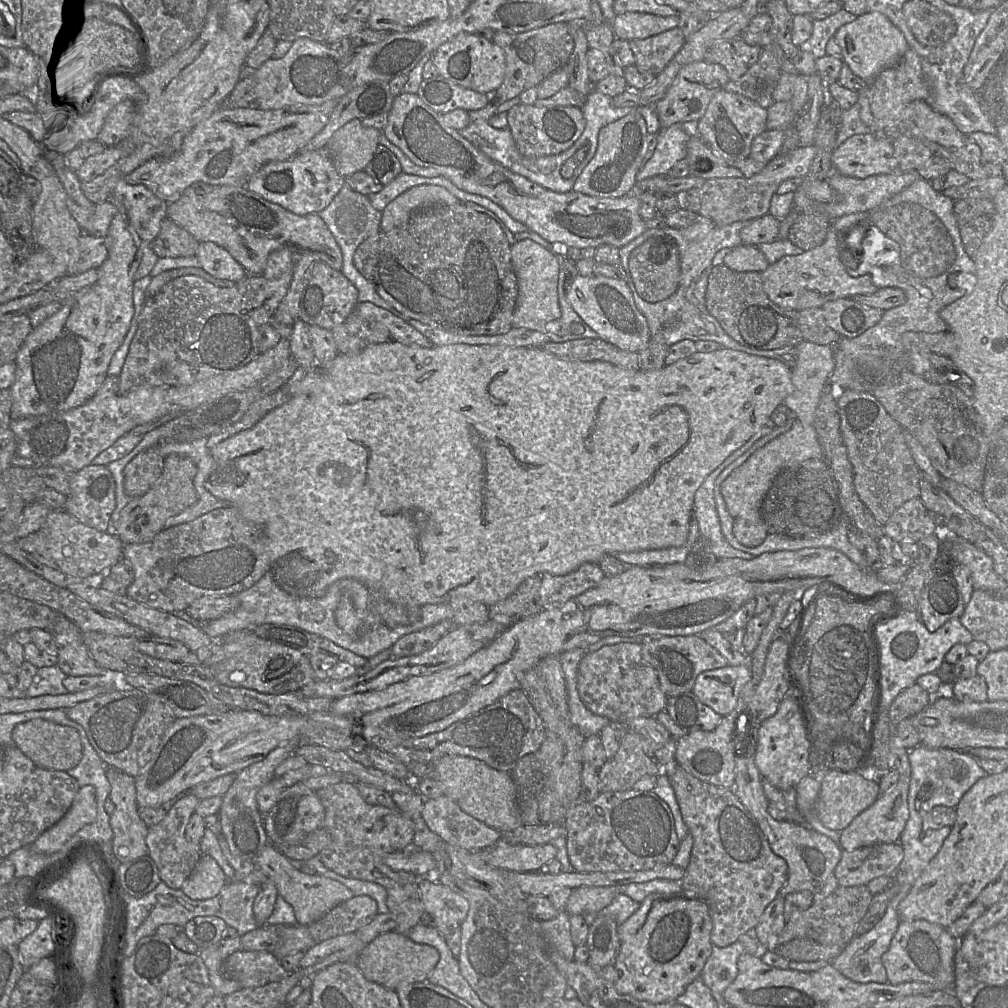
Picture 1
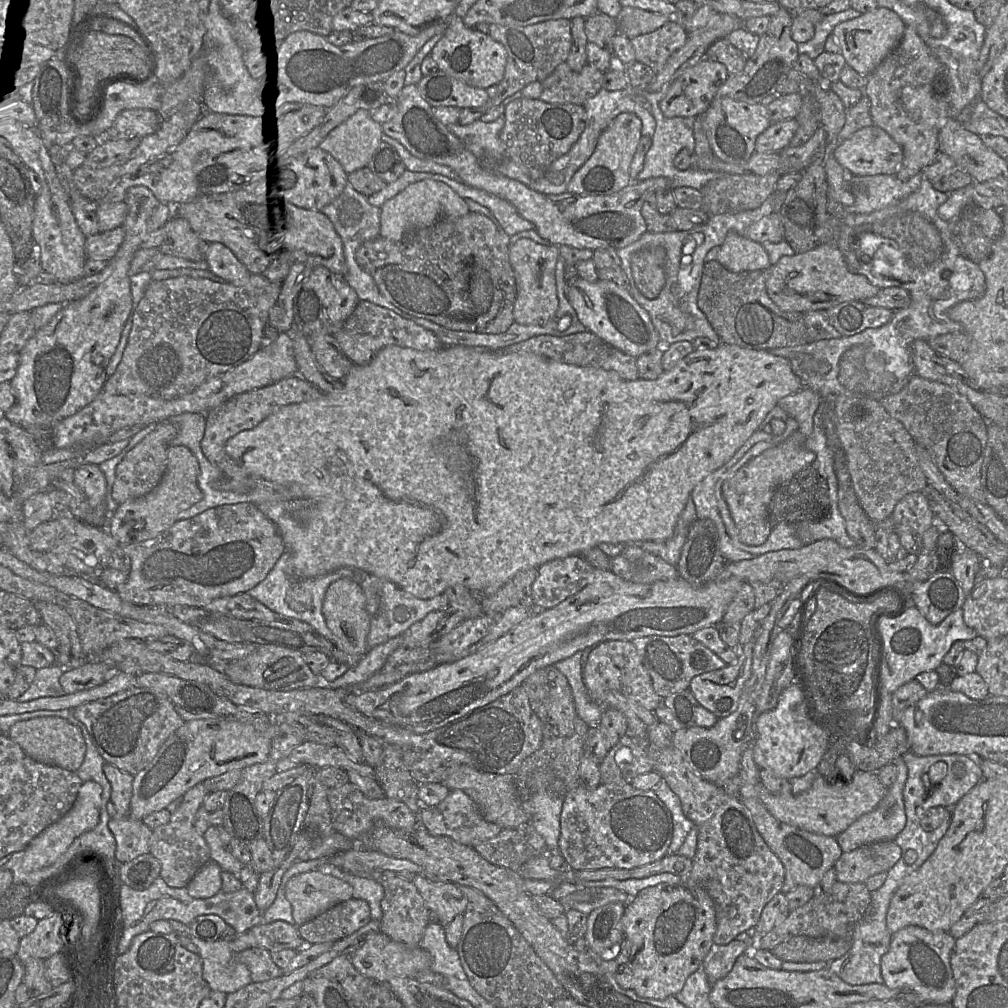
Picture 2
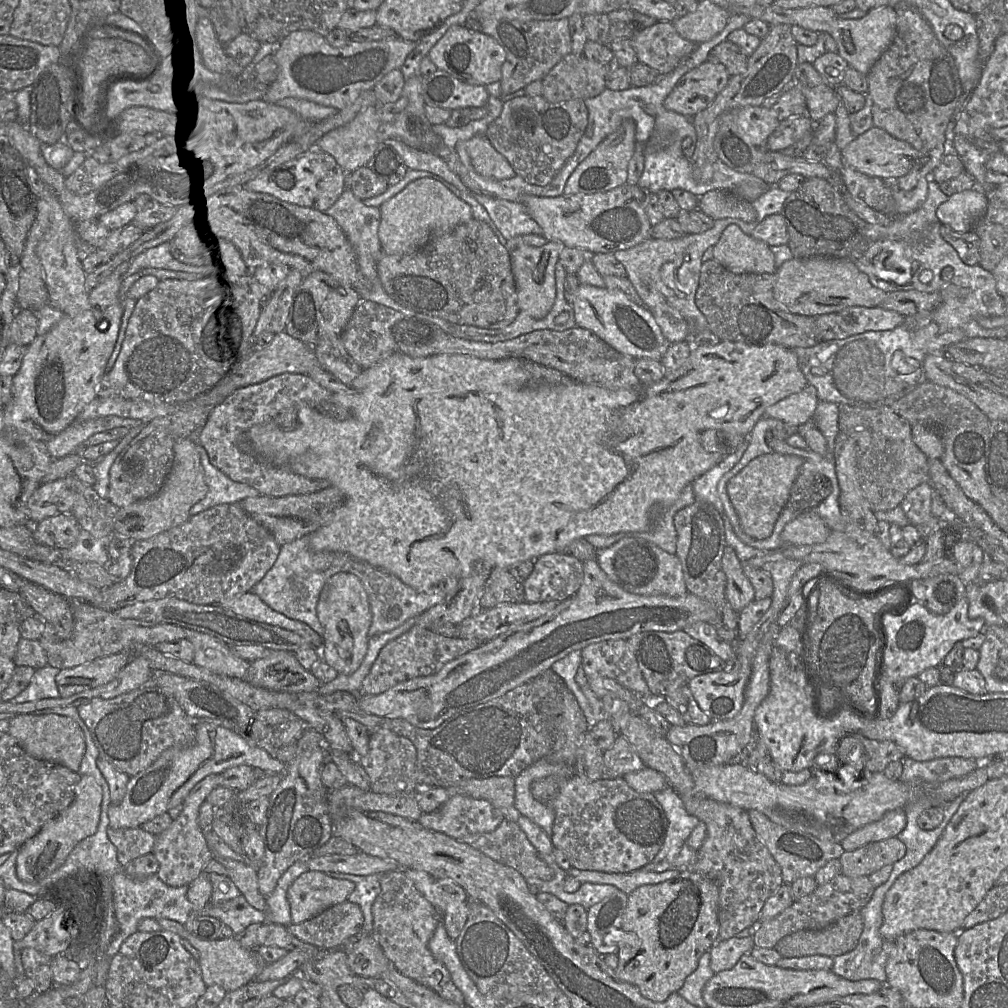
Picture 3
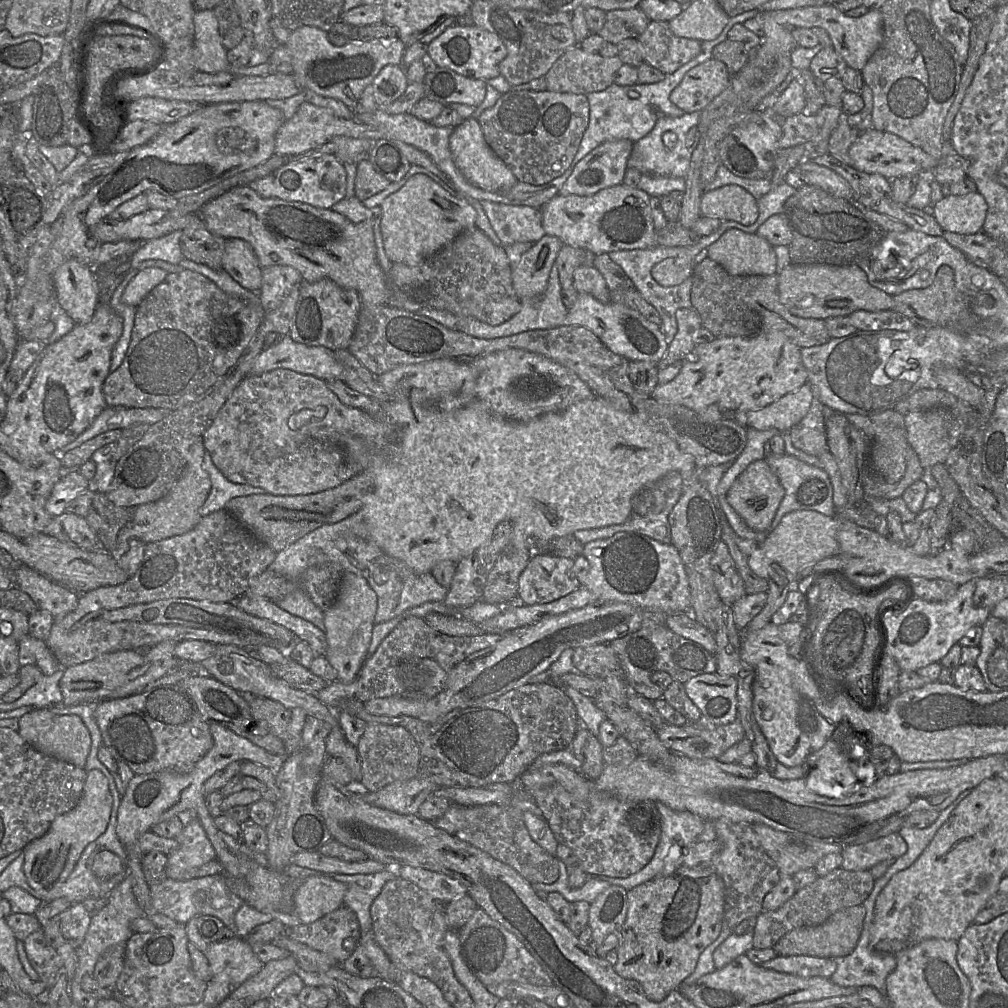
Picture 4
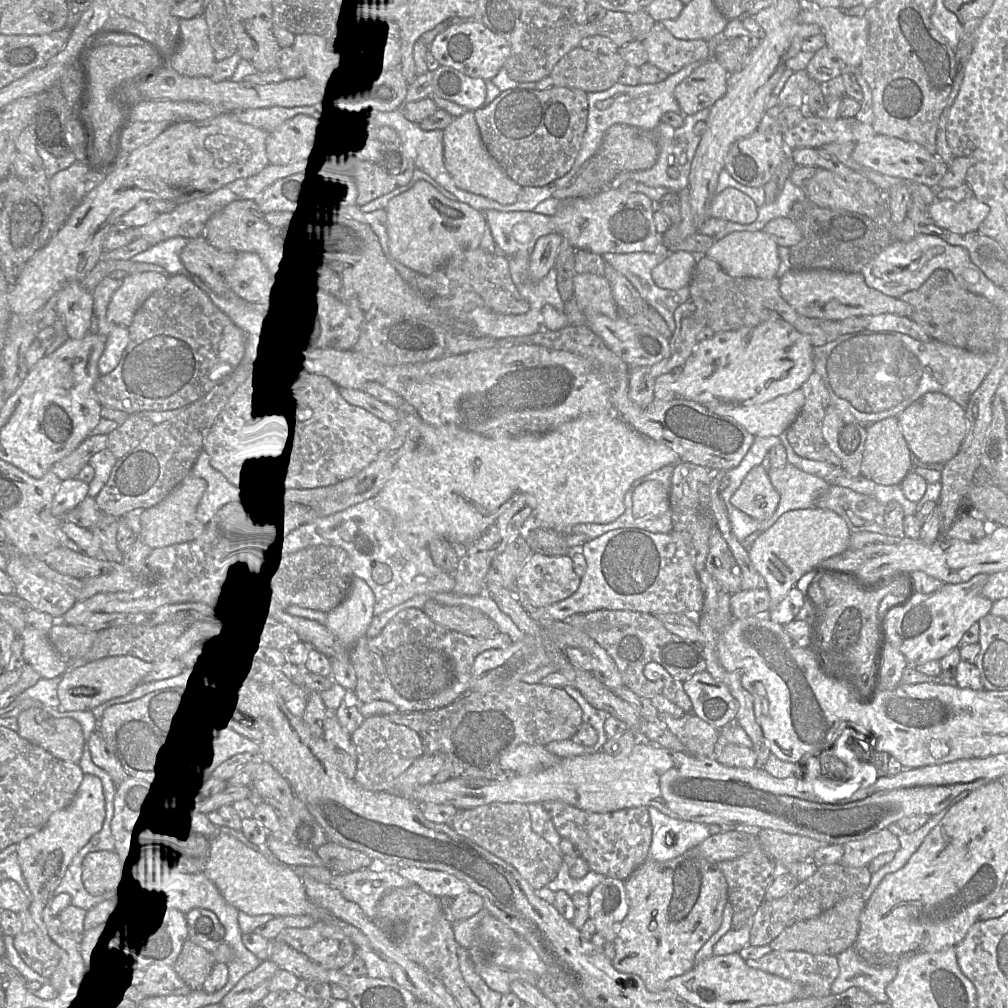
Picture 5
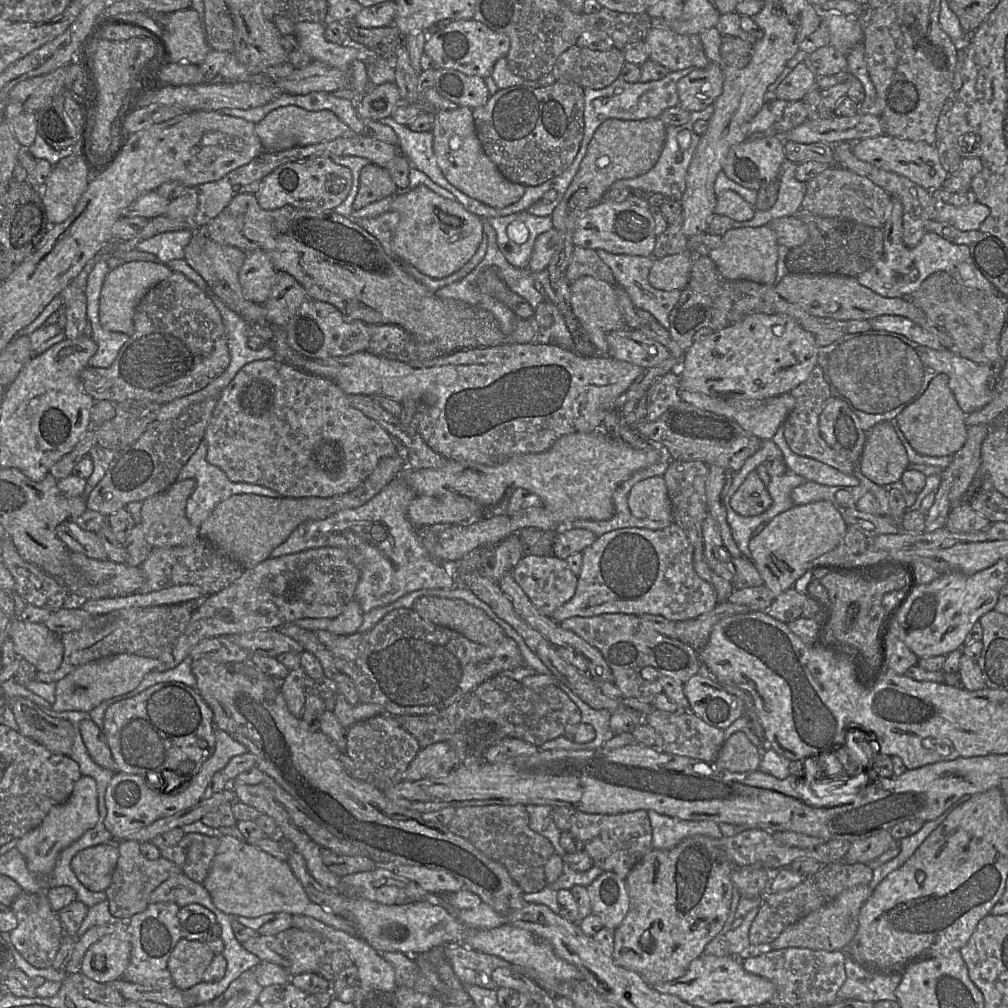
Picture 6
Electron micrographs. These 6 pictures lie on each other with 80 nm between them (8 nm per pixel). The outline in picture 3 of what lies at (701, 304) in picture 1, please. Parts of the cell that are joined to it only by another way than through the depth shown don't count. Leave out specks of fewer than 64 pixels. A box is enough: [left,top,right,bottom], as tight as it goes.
[613,185,790,343]

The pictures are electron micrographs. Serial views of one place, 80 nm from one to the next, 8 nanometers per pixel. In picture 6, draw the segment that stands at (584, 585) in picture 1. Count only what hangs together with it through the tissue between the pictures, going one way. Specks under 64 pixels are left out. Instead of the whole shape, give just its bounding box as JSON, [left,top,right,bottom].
[512,555,579,616]

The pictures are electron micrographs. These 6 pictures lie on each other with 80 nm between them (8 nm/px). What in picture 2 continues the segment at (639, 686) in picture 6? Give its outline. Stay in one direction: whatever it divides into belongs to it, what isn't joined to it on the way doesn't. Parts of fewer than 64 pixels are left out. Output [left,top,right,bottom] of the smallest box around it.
[631,634,727,698]

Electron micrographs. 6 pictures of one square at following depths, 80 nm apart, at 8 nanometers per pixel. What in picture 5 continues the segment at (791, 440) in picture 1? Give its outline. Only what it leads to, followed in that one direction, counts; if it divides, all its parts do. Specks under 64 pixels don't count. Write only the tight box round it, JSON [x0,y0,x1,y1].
[730,464,780,521]

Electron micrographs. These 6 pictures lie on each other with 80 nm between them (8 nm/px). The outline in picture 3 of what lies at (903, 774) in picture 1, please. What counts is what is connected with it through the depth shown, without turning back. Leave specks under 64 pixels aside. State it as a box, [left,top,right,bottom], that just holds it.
[841,808,907,851]

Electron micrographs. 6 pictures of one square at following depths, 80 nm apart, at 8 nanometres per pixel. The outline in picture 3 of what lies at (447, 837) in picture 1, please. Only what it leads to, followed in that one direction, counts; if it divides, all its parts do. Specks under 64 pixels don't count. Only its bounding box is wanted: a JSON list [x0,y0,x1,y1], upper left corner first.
[418,794,503,840]

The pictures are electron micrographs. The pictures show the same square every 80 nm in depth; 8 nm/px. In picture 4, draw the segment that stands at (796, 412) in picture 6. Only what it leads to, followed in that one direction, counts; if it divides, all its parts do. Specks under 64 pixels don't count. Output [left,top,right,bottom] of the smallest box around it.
[790,385,828,457]

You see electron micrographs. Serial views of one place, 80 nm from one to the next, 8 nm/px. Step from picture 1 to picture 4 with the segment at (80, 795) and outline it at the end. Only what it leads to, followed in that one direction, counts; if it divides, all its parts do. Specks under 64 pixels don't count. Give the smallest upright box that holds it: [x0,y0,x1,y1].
[21,770,108,893]

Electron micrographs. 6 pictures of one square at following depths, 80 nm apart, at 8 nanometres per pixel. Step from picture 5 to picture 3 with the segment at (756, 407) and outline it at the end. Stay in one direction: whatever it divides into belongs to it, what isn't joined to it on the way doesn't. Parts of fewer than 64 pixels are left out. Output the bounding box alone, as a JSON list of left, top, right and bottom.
[763,384,818,427]

